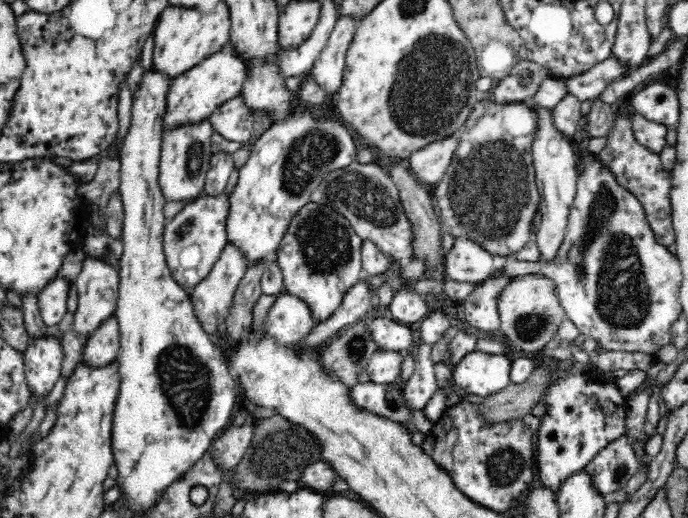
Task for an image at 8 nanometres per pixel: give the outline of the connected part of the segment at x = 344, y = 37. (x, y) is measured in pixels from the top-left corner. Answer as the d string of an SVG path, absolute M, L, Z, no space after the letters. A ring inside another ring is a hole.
M355 16L337 18L326 48L322 50L314 69L307 76L307 79L322 85L330 96L334 96L342 85L346 53L356 34L358 24L359 20Z

